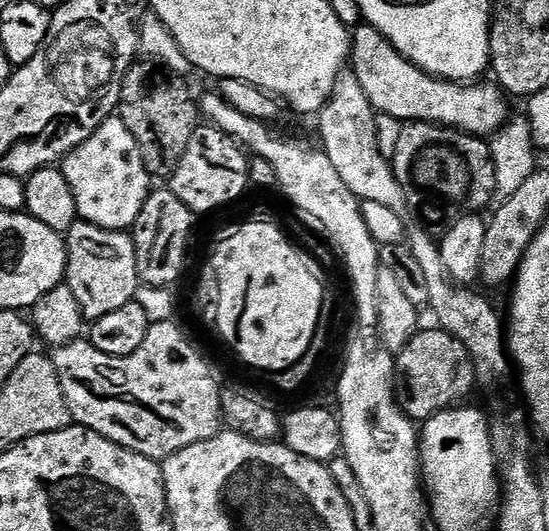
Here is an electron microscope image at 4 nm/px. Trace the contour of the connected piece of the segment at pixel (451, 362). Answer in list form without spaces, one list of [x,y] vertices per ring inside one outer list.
[[[418,329],[395,358],[396,373],[400,377],[402,374],[409,385],[409,395],[406,396],[405,402],[403,398],[403,409],[406,416],[417,424],[424,424],[439,412],[464,403],[468,399],[465,397],[473,390],[473,382],[478,381],[467,348],[463,348],[463,344],[459,344],[459,340],[455,340],[455,336],[445,330],[432,329]]]

